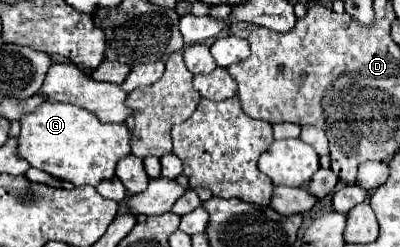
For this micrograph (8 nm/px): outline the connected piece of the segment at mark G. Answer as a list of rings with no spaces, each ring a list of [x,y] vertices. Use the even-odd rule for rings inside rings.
[[[45,101],[35,113],[27,113],[21,119],[19,155],[29,161],[31,167],[41,169],[57,179],[71,181],[73,185],[97,187],[105,179],[115,177],[117,163],[131,155],[131,133],[119,123],[101,123],[87,109],[69,103]]]

